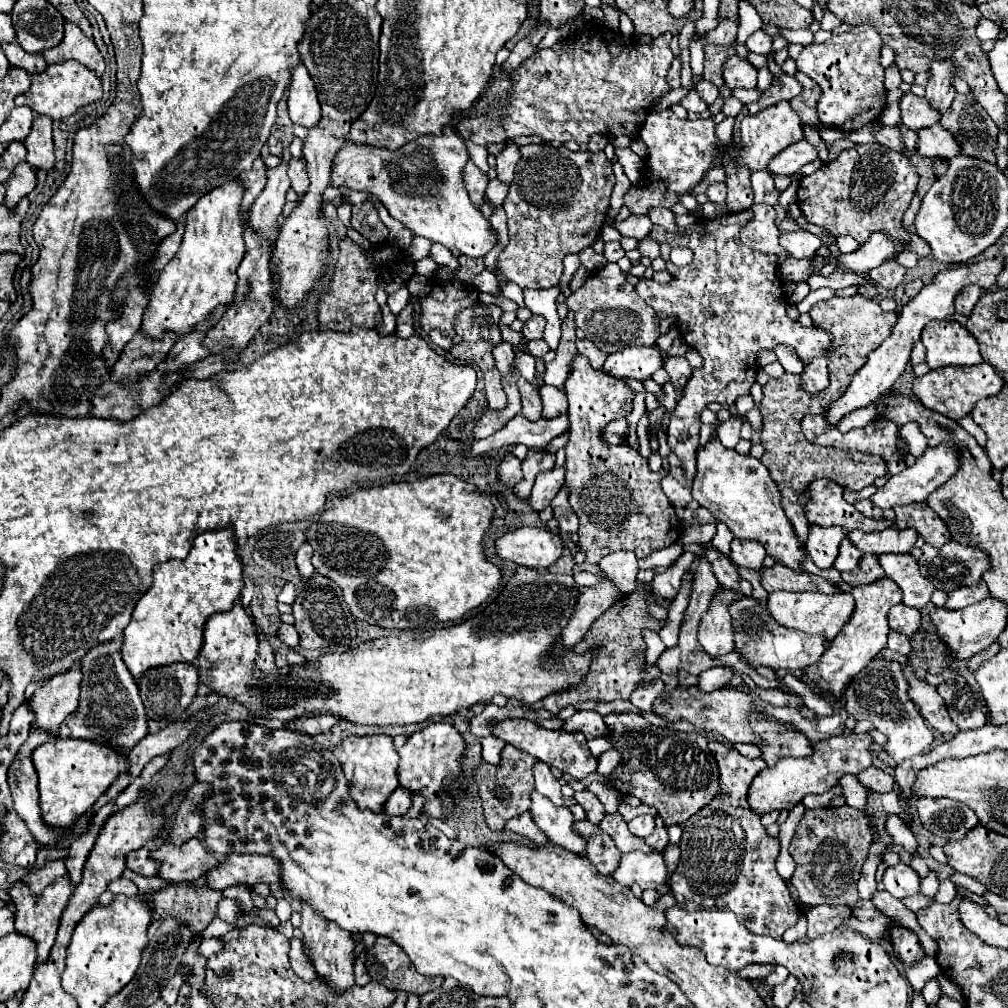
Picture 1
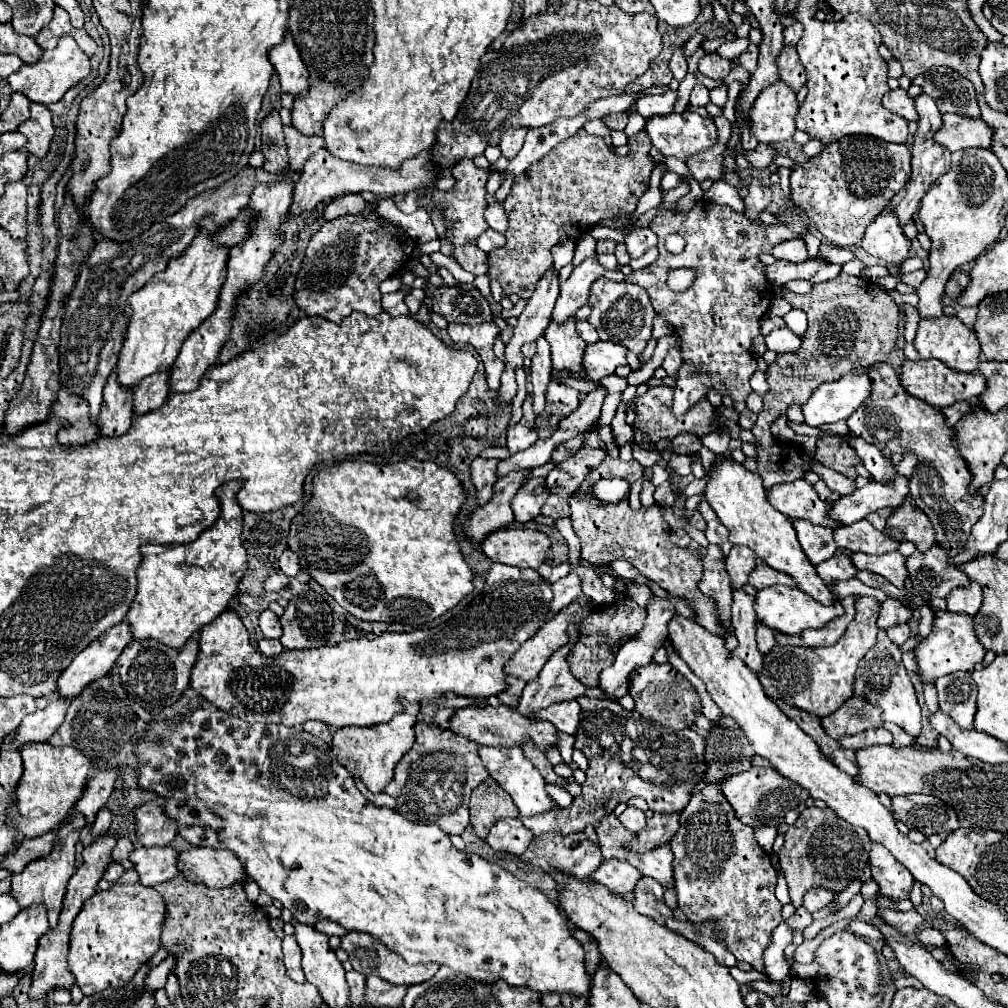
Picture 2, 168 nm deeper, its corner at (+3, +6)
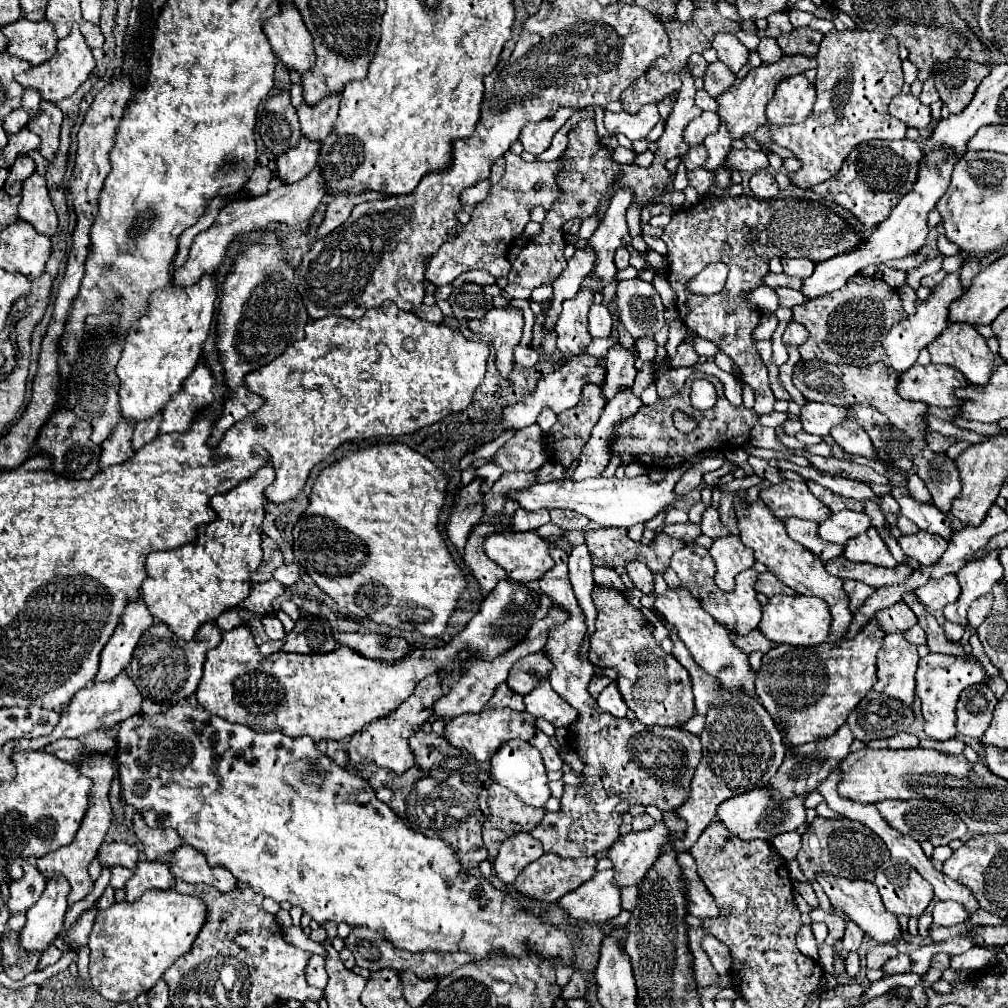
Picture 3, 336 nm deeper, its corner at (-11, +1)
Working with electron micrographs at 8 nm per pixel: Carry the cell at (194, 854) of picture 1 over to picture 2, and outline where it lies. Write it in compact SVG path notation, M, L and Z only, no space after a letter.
M136 848L130 854L130 860L134 864L134 870L140 876L142 886L154 886L160 882L166 882L178 874L176 870L176 852L166 848Z

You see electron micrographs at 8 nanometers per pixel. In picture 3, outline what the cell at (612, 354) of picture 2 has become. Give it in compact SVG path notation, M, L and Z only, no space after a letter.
M584 353L584 355L576 355L576 357L568 359L568 361L566 361L562 367L558 367L554 373L542 377L542 379L538 381L536 389L534 389L522 403L516 403L516 405L512 405L512 407L508 407L508 409L502 411L502 423L494 429L494 437L500 435L502 431L506 431L508 427L522 429L522 427L526 427L526 425L536 423L536 417L540 415L540 411L542 411L544 407L554 409L554 413L562 413L562 411L566 411L566 409L572 409L572 407L578 403L580 393L582 393L582 387L584 387L586 383L598 383L598 385L602 385L604 379L606 379L606 371L604 371L604 359L602 359L602 357L592 357L592 355Z

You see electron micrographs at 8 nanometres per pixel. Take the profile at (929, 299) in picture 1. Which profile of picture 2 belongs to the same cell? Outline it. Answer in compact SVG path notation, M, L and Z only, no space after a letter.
M866 368L854 370L838 382L818 386L810 400L802 406L806 424L818 428L828 422L846 420L848 414L852 414L852 410L856 410L856 406L868 398L870 386L872 382L866 374Z

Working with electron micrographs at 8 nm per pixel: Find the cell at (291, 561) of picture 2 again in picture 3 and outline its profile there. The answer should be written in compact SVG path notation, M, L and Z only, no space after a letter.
M290 563L290 565L282 565L274 571L274 579L282 581L286 587L294 585L300 579L300 565L298 563Z

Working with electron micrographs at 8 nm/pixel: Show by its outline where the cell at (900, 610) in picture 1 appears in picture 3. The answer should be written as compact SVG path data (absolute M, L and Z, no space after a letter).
M900 601L900 603L884 609L884 611L878 611L876 613L876 621L882 625L884 633L894 633L894 631L904 633L912 625L916 625L918 619L916 619L914 611L904 601Z

